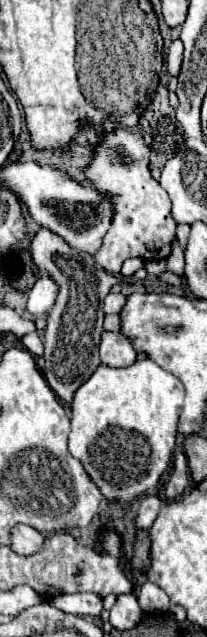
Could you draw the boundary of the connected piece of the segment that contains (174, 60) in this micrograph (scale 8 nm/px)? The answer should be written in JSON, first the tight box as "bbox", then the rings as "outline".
{"bbox":[167,39,183,77],"outline":[[[175,39],[169,47],[169,57],[167,57],[167,71],[169,75],[177,77],[179,69],[181,69],[181,61],[183,61],[183,43],[179,39]]]}

